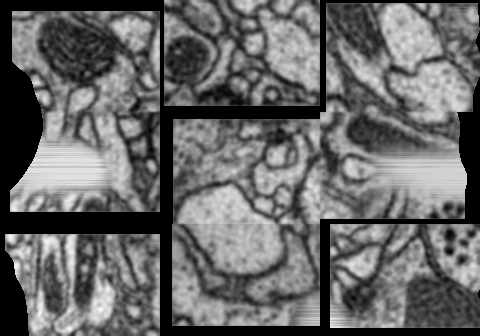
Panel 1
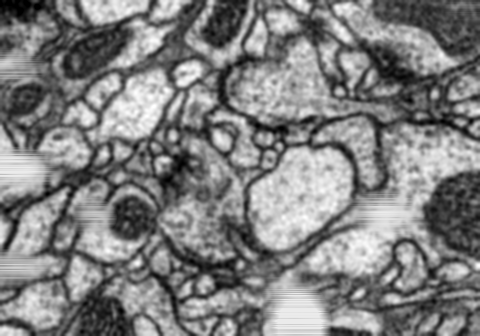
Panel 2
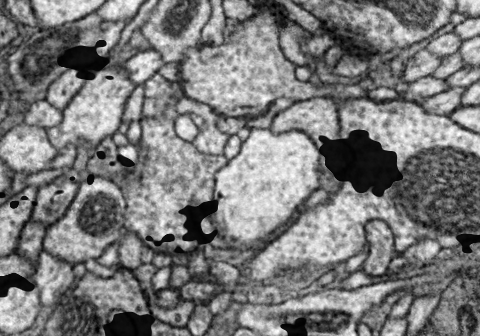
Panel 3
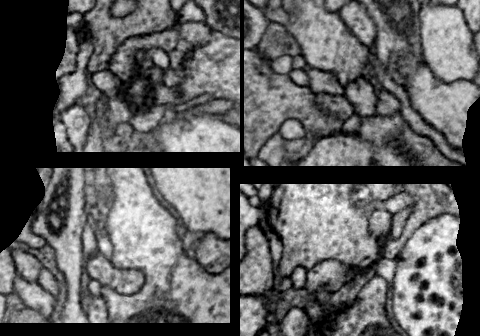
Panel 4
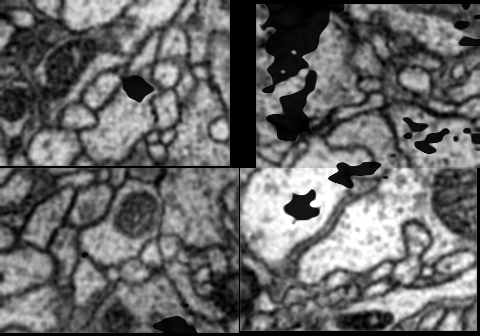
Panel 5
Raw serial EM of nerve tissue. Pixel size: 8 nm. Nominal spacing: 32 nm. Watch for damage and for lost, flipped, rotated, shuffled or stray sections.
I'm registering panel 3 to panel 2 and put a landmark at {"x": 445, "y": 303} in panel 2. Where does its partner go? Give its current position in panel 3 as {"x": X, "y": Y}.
{"x": 418, "y": 280}

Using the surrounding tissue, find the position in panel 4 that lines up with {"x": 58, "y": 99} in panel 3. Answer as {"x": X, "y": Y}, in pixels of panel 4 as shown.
{"x": 351, "y": 12}

